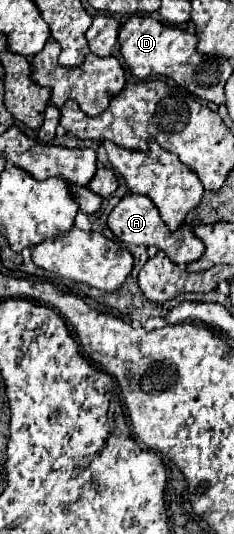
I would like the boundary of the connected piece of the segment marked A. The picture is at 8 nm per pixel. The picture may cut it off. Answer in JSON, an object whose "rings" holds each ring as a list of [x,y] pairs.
{"rings":[[[130,194],[124,196],[118,206],[110,212],[108,216],[108,228],[114,232],[114,236],[124,242],[124,244],[144,244],[144,246],[156,246],[158,250],[166,252],[166,256],[178,264],[178,266],[186,266],[194,260],[198,260],[204,254],[204,242],[200,242],[192,228],[188,224],[182,224],[182,228],[178,228],[176,232],[170,232],[166,228],[166,224],[162,222],[158,208],[152,204],[150,198],[142,196],[142,194]]]}

